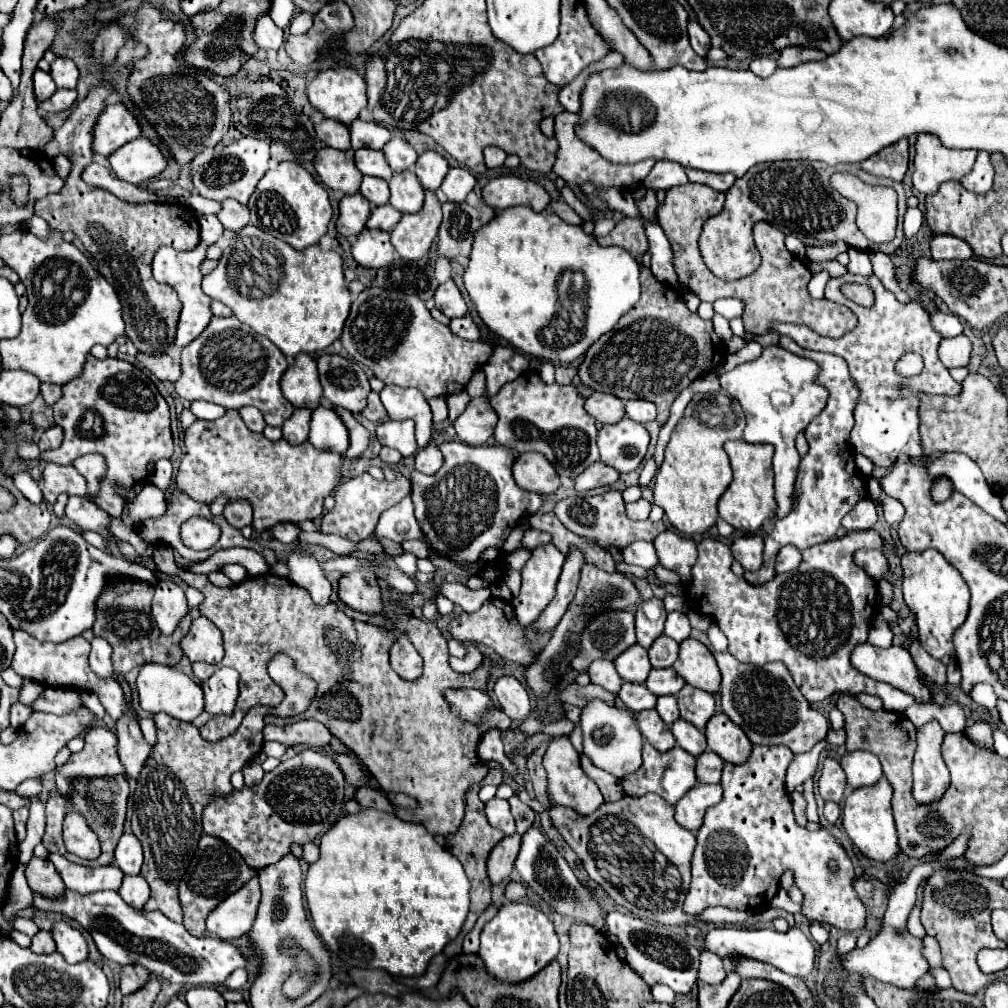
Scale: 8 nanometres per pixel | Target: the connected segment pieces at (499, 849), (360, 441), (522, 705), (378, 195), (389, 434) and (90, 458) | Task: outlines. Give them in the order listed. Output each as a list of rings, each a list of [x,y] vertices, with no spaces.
[[[518,833],[504,837],[492,849],[492,853],[488,857],[488,877],[490,877],[492,885],[498,885],[500,881],[510,877],[518,851],[520,851],[520,835]]]
[[[336,409],[336,411],[338,411],[338,415],[342,417],[342,421],[346,423],[348,431],[350,431],[350,449],[346,451],[344,457],[350,459],[350,461],[358,461],[360,453],[368,445],[368,431],[358,423],[358,419],[350,411],[346,411],[346,409]]]
[[[500,677],[494,685],[494,693],[500,701],[500,709],[510,719],[524,719],[530,713],[530,697],[528,691],[516,677]]]
[[[364,177],[360,185],[360,193],[372,203],[372,205],[386,205],[390,199],[388,183],[378,177]]]
[[[384,421],[376,427],[376,439],[382,447],[390,447],[402,453],[402,457],[412,457],[416,453],[414,423],[410,421]]]
[[[90,453],[79,457],[73,466],[86,479],[88,493],[96,495],[100,489],[100,479],[102,479],[104,469],[106,469],[104,457],[100,454]]]

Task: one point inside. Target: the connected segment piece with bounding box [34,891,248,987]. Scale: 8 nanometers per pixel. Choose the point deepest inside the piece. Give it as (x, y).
(123, 934)

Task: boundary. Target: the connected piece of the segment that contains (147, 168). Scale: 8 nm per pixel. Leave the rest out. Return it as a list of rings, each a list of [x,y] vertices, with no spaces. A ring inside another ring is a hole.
[[[134,139],[108,155],[112,173],[128,183],[142,185],[166,167],[166,159],[148,139]]]

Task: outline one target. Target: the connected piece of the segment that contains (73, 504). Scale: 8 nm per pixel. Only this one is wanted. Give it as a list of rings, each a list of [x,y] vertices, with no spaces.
[[[71,496],[68,498],[68,503],[66,503],[66,517],[70,521],[74,521],[78,527],[82,529],[90,529],[90,531],[98,531],[100,535],[104,535],[104,539],[108,541],[110,545],[110,540],[108,537],[108,515],[102,511],[102,509],[96,509],[96,505],[92,507],[92,502],[88,499],[88,496]]]

